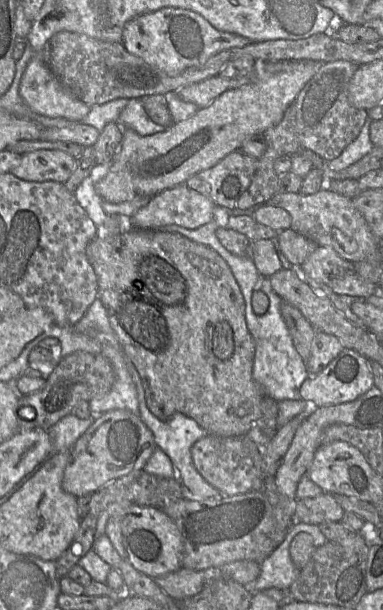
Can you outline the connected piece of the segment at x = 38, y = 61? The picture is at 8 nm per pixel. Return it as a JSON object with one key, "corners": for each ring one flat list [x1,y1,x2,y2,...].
{"corners":[[36,53,26,67,20,96,35,113,81,122,92,106,76,98,57,79,44,53]]}

